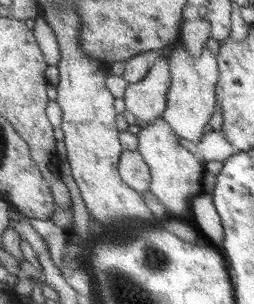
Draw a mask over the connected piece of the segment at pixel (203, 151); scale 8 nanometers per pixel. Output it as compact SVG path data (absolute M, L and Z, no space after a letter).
M210 130L208 133L204 133L204 136L200 138L200 142L196 142L196 144L182 138L182 145L192 153L196 153L196 156L200 156L205 163L212 161L224 162L234 154L232 144L226 140L222 130Z

